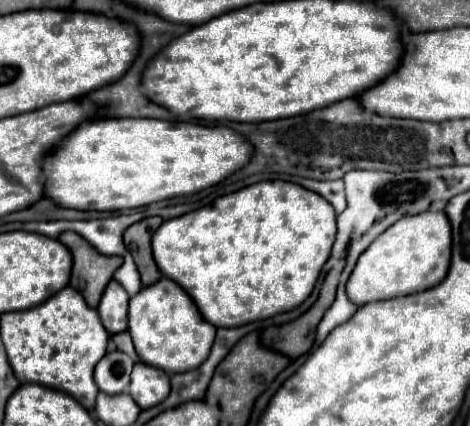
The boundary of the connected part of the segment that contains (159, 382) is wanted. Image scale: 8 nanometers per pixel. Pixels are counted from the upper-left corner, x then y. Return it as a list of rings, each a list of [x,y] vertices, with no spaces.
[[[136,363],[132,369],[130,395],[140,409],[150,409],[162,403],[170,393],[170,377],[166,371],[146,363]]]

